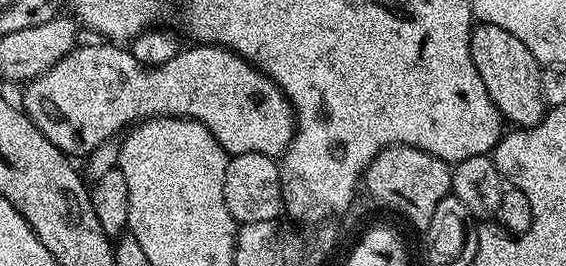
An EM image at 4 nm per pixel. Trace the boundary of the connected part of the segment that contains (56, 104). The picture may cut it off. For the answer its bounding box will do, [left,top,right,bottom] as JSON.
[23,43,296,158]

